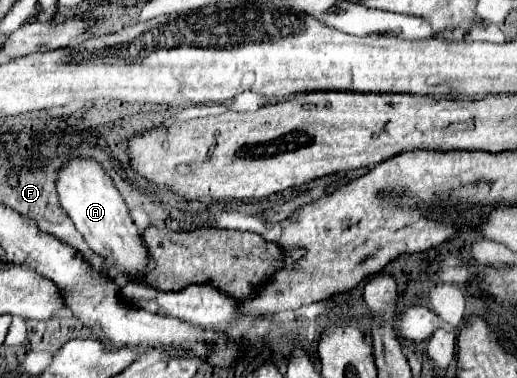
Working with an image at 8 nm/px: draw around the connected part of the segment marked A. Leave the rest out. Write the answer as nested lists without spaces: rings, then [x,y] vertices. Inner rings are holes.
[[[88,157],[72,159],[58,173],[56,189],[58,189],[62,209],[68,213],[68,217],[72,219],[76,229],[84,235],[90,249],[96,255],[104,257],[108,263],[118,265],[124,273],[128,273],[132,277],[134,283],[146,283],[144,277],[150,271],[148,269],[150,255],[142,241],[142,233],[130,219],[130,213],[128,213],[128,207],[126,207],[122,195],[112,185],[112,179],[106,175],[106,171],[100,167],[100,163],[94,159],[88,159]]]

